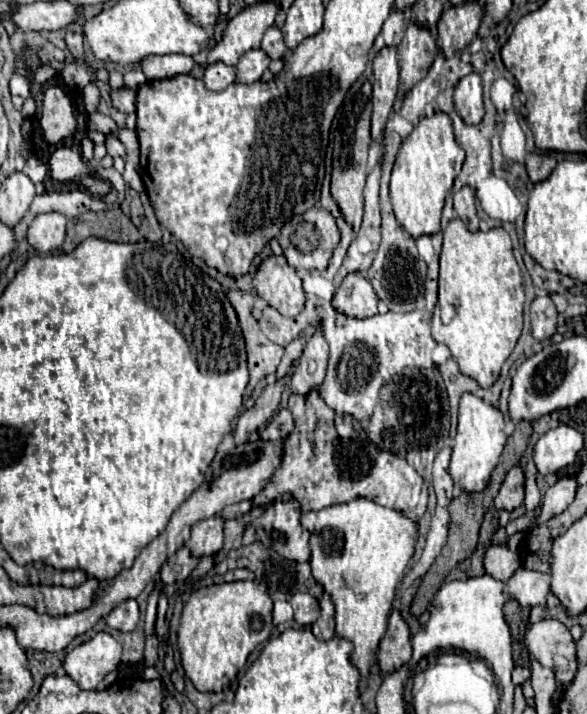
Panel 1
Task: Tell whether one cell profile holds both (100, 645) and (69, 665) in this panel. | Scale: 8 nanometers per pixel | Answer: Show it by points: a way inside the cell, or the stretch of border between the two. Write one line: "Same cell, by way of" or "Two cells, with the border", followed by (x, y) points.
Same cell, by way of (86, 650)

